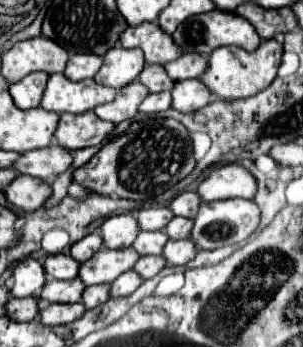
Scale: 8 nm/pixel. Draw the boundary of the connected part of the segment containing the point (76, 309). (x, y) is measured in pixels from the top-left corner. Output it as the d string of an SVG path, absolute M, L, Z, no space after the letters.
M82 303L50 305L40 311L40 323L42 325L66 325L66 323L80 319L84 313L86 313L86 307Z

